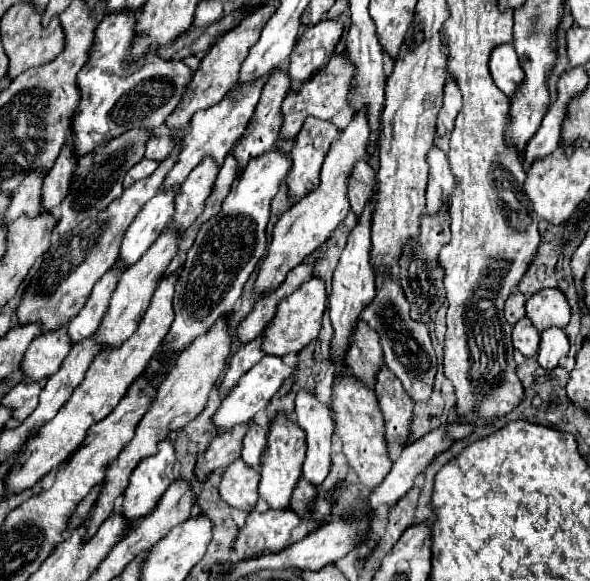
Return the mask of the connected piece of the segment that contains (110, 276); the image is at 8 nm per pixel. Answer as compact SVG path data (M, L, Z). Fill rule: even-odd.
M115 267L115 269L109 269L109 273L105 273L105 277L101 277L97 281L97 285L93 287L85 307L77 313L77 317L73 317L73 321L69 321L67 333L69 333L71 343L79 343L83 339L89 339L97 331L97 327L99 327L99 323L101 323L101 319L107 311L109 297L113 293L121 273L123 271Z

